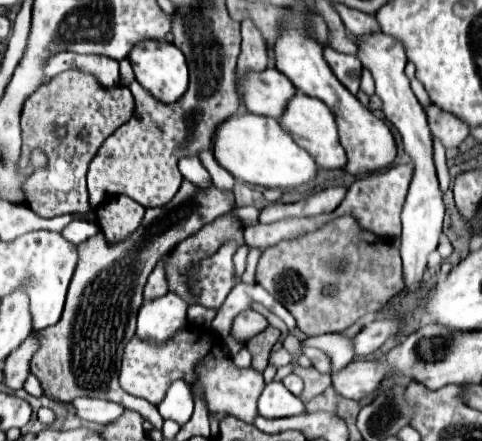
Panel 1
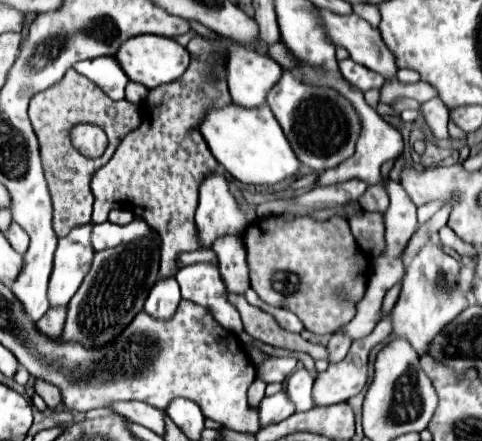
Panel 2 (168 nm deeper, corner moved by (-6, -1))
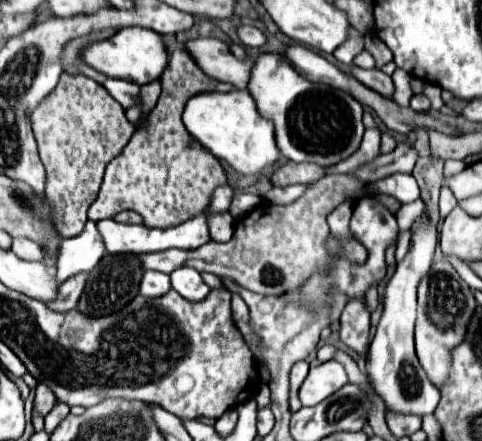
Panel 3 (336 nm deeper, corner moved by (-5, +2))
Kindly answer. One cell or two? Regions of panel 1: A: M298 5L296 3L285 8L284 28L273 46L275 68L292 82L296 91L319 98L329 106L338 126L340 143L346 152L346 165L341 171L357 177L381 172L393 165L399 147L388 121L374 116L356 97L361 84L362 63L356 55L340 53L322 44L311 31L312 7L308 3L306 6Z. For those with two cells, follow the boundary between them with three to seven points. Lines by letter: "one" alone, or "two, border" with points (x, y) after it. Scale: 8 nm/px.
A: two, border (326, 46), (322, 52), (323, 58), (335, 77), (355, 95)

